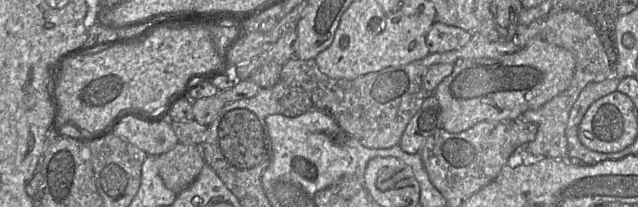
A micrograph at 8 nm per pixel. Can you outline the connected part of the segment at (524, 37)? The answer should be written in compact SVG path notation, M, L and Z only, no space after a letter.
M541 20L519 24L510 41L493 42L474 33L462 48L428 56L400 66L387 67L355 79L333 79L323 74L314 59L291 58L282 65L280 81L303 88L310 96L313 107L330 115L351 137L364 147L385 149L397 146L411 118L429 95L422 84L422 78L429 67L442 63L455 63L461 59L502 57L513 53L539 36Z

